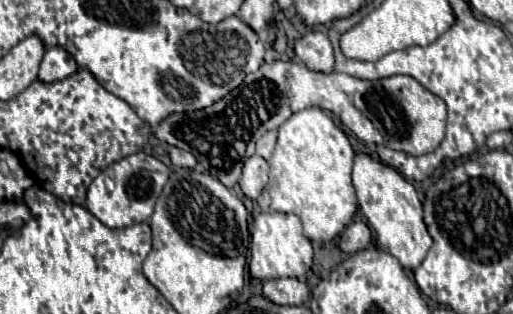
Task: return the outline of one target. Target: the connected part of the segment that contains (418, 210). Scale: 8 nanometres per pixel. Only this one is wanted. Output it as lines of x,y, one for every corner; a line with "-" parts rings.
358,152
354,154
352,164
352,186
360,204
362,214
366,216
370,228
376,232
378,242
390,250
394,258
400,260
404,268
414,270
424,260
424,254
432,246
432,238
422,220
422,204
414,186
402,178
392,166
374,160
372,156

